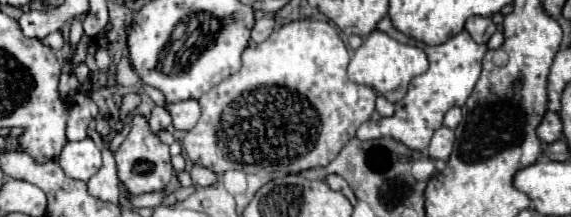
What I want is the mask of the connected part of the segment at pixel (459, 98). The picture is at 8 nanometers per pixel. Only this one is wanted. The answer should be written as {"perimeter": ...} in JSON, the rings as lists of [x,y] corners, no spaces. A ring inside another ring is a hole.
{"perimeter":[[[385,17],[379,27],[379,31],[387,33],[389,37],[401,41],[401,43],[409,43],[409,45],[417,45],[419,49],[423,49],[427,53],[429,59],[429,69],[423,75],[417,75],[411,85],[407,95],[395,103],[395,115],[393,117],[383,117],[379,121],[367,121],[357,129],[357,139],[361,141],[371,141],[371,139],[381,139],[381,137],[391,137],[399,143],[403,143],[409,149],[425,149],[435,133],[435,129],[441,127],[443,123],[443,115],[451,109],[451,107],[463,107],[467,97],[471,95],[479,73],[481,73],[481,61],[487,53],[487,45],[479,45],[471,39],[471,35],[467,31],[461,31],[457,35],[453,35],[449,41],[445,41],[443,45],[425,45],[425,43],[417,43],[415,39],[399,33],[391,19]]]}

